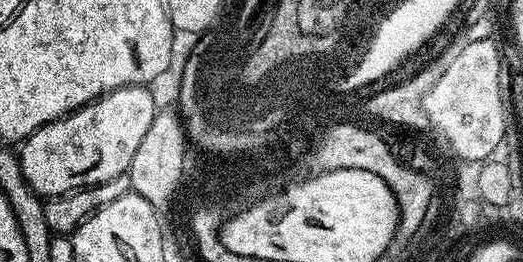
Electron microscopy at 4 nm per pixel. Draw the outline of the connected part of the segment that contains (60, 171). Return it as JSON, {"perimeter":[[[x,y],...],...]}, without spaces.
{"perimeter":[[[148,86],[120,87],[109,91],[99,99],[94,99],[78,111],[51,121],[38,131],[32,131],[19,147],[21,168],[27,185],[39,196],[52,197],[65,195],[69,191],[79,191],[83,187],[94,187],[103,181],[109,181],[111,177],[126,174],[132,165],[135,151],[146,136],[147,129],[151,127],[152,119],[157,112]]]}

